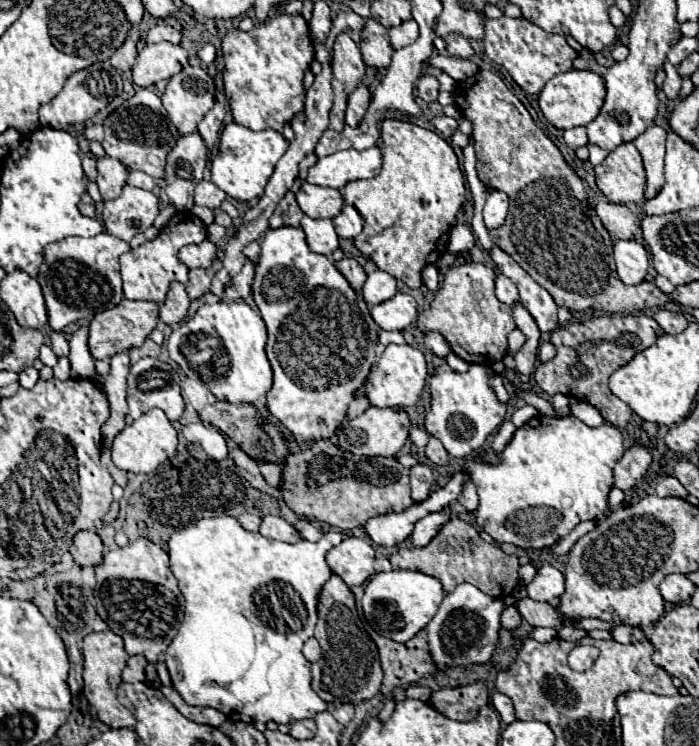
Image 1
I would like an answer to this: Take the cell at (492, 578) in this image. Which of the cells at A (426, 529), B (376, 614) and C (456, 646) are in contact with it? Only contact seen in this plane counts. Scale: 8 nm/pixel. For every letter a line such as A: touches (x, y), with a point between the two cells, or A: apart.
A: touches (434, 535)
B: touches (424, 574)
C: touches (476, 588)

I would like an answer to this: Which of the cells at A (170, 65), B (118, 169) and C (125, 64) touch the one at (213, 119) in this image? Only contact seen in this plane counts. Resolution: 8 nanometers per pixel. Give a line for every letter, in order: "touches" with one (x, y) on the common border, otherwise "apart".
A: apart
B: apart
C: apart

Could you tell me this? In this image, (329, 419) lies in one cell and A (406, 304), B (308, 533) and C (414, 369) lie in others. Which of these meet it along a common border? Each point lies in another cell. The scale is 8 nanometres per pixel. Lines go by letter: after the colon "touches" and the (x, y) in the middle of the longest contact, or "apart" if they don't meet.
A: touches (373, 318)
B: apart
C: touches (371, 370)

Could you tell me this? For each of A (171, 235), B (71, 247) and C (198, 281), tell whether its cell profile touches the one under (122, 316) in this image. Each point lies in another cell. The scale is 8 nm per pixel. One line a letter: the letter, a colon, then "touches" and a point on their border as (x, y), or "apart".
A: touches (142, 300)
B: touches (105, 310)
C: apart

